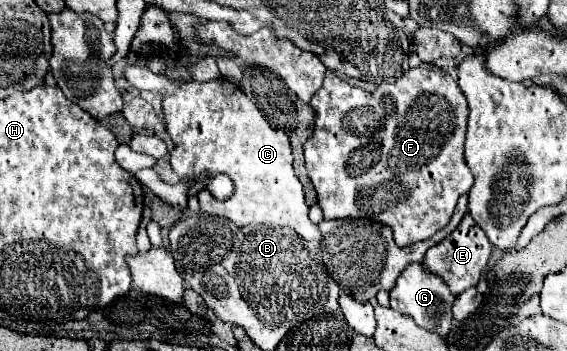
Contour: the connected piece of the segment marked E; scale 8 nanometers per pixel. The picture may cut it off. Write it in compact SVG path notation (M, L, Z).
M465 215L459 227L445 241L427 249L421 265L429 273L435 273L437 277L441 277L453 295L461 295L465 289L477 285L483 269L487 267L491 251L493 247L491 243L487 243L487 235L483 235L483 229L469 215Z

